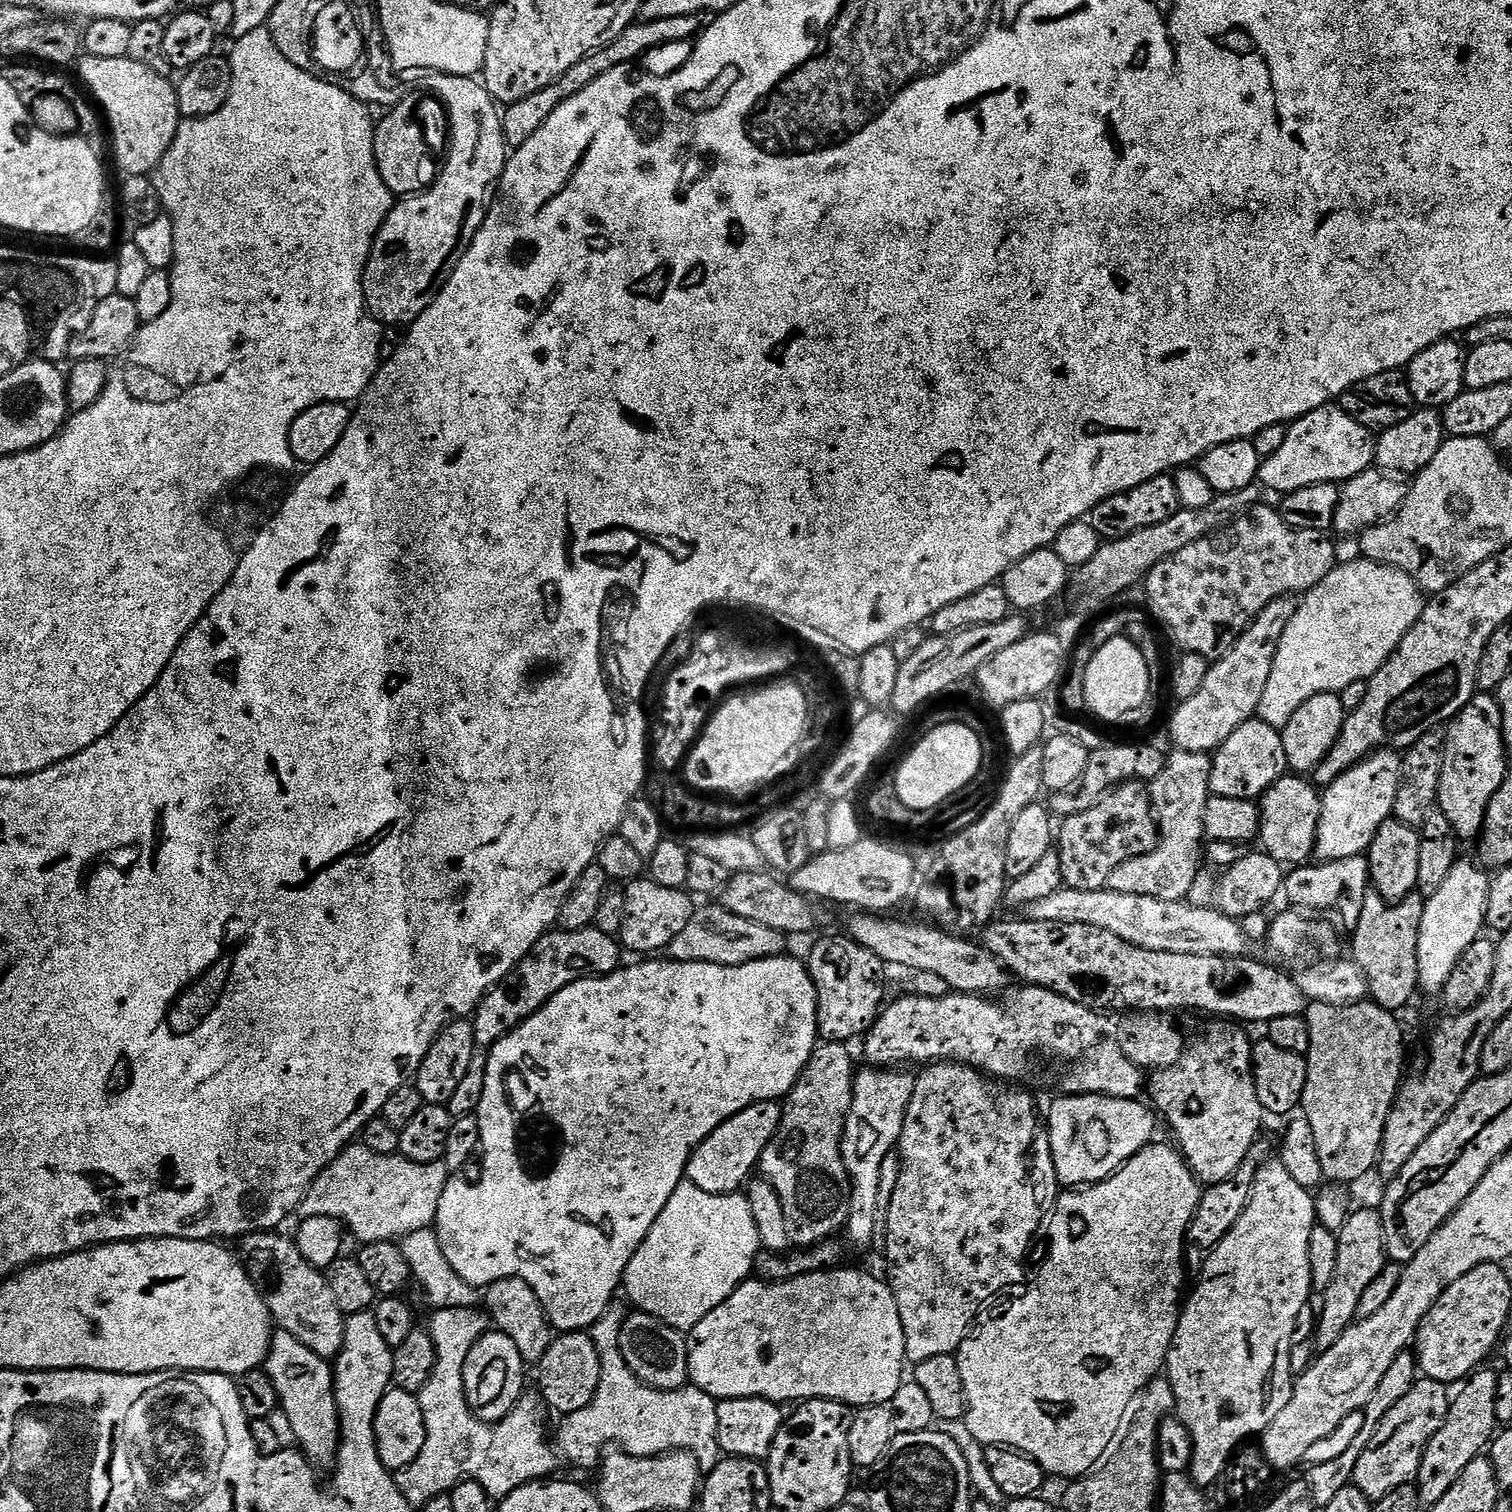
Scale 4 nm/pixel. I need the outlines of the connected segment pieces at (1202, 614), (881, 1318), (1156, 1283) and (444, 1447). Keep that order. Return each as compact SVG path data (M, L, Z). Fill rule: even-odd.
M1264 507L1251 508L1247 518L1237 520L1234 526L1221 528L1219 532L1178 550L1178 554L1170 554L1144 577L1142 589L1148 595L1151 619L1162 632L1164 627L1163 635L1168 635L1180 647L1181 653L1202 654L1209 662L1221 660L1270 602L1308 592L1336 567L1336 548L1328 532L1295 528L1280 517L1275 507Z
M825 1267L823 1272L807 1272L804 1276L794 1276L791 1280L769 1282L763 1278L749 1278L740 1284L722 1306L710 1310L698 1326L694 1326L688 1342L688 1375L691 1383L705 1397L717 1402L733 1400L734 1398L762 1398L773 1402L784 1400L839 1400L841 1404L849 1406L863 1406L865 1404L891 1405L894 1394L898 1394L901 1384L905 1383L904 1368L904 1335L902 1334L902 1318L898 1318L898 1302L894 1302L892 1289L883 1279L871 1276L860 1268Z
M1159 1142L1147 1144L1138 1154L1134 1154L1134 1158L1126 1161L1114 1175L1108 1176L1105 1180L1099 1180L1096 1184L1089 1184L1081 1187L1079 1190L1061 1191L1057 1195L1056 1203L1050 1212L1050 1222L1052 1220L1052 1225L1048 1228L1048 1236L1052 1241L1048 1244L1048 1257L1045 1258L1044 1265L1041 1266L1040 1273L1037 1274L1036 1281L1032 1284L1032 1289L1025 1296L1020 1297L1014 1304L1010 1305L997 1320L988 1320L981 1328L979 1326L973 1327L968 1337L964 1339L964 1345L960 1347L959 1352L955 1353L958 1370L962 1370L962 1374L964 1375L964 1403L966 1405L966 1411L962 1424L963 1427L968 1427L969 1434L980 1443L980 1446L1001 1444L1004 1448L1014 1448L1018 1452L1025 1452L1030 1459L1038 1462L1038 1466L1042 1466L1042 1470L1049 1477L1065 1476L1065 1481L1071 1482L1079 1477L1085 1476L1097 1462L1108 1455L1110 1449L1116 1443L1118 1426L1122 1422L1122 1414L1126 1414L1126 1405L1133 1400L1134 1394L1138 1394L1138 1390L1147 1388L1151 1380L1155 1380L1161 1375L1162 1369L1168 1362L1168 1351L1170 1350L1172 1339L1176 1333L1176 1327L1180 1321L1182 1301L1186 1296L1186 1288L1184 1292L1184 1248L1186 1249L1188 1227L1198 1210L1198 1202L1200 1201L1200 1193L1202 1191L1200 1181L1192 1175L1192 1169L1188 1167L1183 1156L1180 1155L1179 1151L1171 1143L1169 1144L1159 1144Z
M445 1308L431 1313L432 1321L426 1324L434 1338L436 1361L430 1382L418 1393L422 1418L426 1418L426 1446L410 1466L395 1473L396 1484L406 1502L414 1510L423 1510L426 1502L451 1493L463 1480L473 1480L486 1490L493 1501L504 1500L518 1486L532 1480L542 1480L553 1475L558 1453L550 1439L550 1428L544 1425L546 1405L539 1395L525 1394L516 1408L499 1424L483 1424L468 1405L464 1393L464 1367L470 1350L489 1331L487 1311L474 1308Z

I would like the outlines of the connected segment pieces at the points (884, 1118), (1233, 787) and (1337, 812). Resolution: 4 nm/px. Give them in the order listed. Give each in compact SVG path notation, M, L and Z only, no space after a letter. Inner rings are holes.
M861 1067L852 1087L852 1105L846 1118L842 1138L842 1158L848 1175L852 1177L852 1197L846 1233L860 1248L868 1248L876 1236L878 1210L878 1182L882 1178L882 1162L900 1143L906 1110L914 1094L916 1076L911 1071L895 1068Z
M1253 718L1242 722L1226 742L1212 756L1209 793L1222 798L1242 798L1259 801L1274 782L1278 782L1289 771L1286 749L1282 746L1280 729Z
M1377 750L1323 789L1314 853L1317 861L1354 858L1367 853L1382 822L1386 822L1392 816L1394 798L1400 785L1401 759L1399 751Z

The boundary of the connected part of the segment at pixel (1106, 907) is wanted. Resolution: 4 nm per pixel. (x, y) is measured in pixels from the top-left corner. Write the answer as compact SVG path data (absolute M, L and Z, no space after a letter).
M1106 886L1098 890L1059 888L1054 894L1046 894L1046 898L1027 905L1026 916L1038 922L1082 922L1082 926L1098 926L1130 942L1130 946L1166 954L1247 956L1250 952L1248 936L1240 925L1243 923L1215 907L1197 906L1183 900L1166 902L1138 894L1118 894Z

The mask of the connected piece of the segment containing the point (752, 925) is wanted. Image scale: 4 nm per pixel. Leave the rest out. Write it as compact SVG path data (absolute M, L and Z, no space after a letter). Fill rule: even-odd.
M712 902L709 908L697 907L690 923L670 942L667 955L673 960L684 962L710 962L722 966L739 966L749 964L752 960L765 960L771 956L785 955L786 937L778 930L770 930L770 926L762 926L762 922L750 922L746 918L738 918L738 914L730 914L730 910Z

